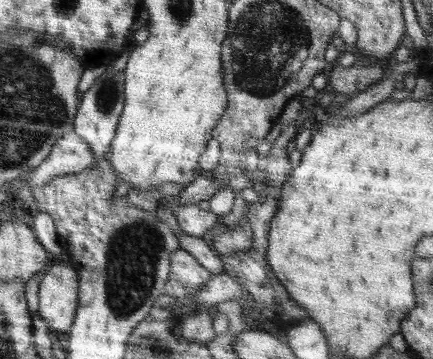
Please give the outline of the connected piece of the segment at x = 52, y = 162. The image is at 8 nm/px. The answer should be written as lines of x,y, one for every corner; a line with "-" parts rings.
74,131
61,136
49,155
36,167
33,173
24,177
25,186
30,191
46,184
50,179
87,169
95,162
95,154

